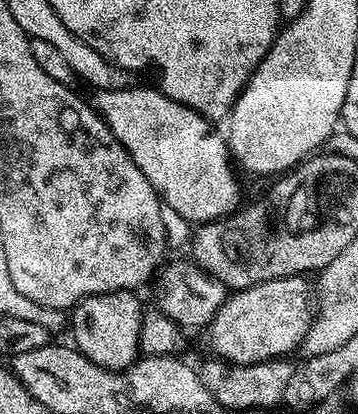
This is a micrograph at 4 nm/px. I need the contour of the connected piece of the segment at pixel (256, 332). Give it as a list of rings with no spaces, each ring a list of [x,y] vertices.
[[[304,276],[279,278],[278,280],[266,280],[262,284],[254,284],[245,290],[229,293],[224,303],[220,305],[216,317],[210,322],[212,326],[211,353],[223,358],[226,362],[254,364],[288,356],[291,350],[299,351],[314,317],[314,290],[313,287],[312,290],[308,287],[308,281],[309,279]]]

